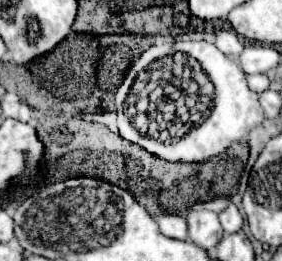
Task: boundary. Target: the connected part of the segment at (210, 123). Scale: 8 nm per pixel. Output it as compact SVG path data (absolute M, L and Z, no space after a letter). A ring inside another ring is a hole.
M186 32L175 38L171 35L156 35L154 44L151 49L147 49L142 53L140 58L134 62L129 68L125 79L115 95L115 105L117 105L117 125L119 135L135 145L139 145L141 149L145 149L151 155L157 155L165 161L173 161L173 163L203 163L211 157L221 155L227 147L231 147L235 141L243 143L249 135L249 131L257 125L261 125L261 121L265 119L263 109L259 105L259 97L257 93L253 93L247 87L247 79L243 69L229 57L225 57L215 45L215 34L208 32ZM179 53L187 53L189 57L197 59L199 65L205 69L205 73L209 73L209 79L213 81L213 87L217 89L217 105L213 105L213 113L197 127L191 129L185 137L181 137L181 141L171 141L169 145L161 145L161 141L149 141L149 137L141 137L141 133L137 133L137 129L133 129L133 125L129 125L129 117L125 117L125 99L129 95L129 83L133 83L133 77L137 77L137 73L141 73L141 69L145 69L145 65L149 65L149 61L155 61L163 55L172 55Z

